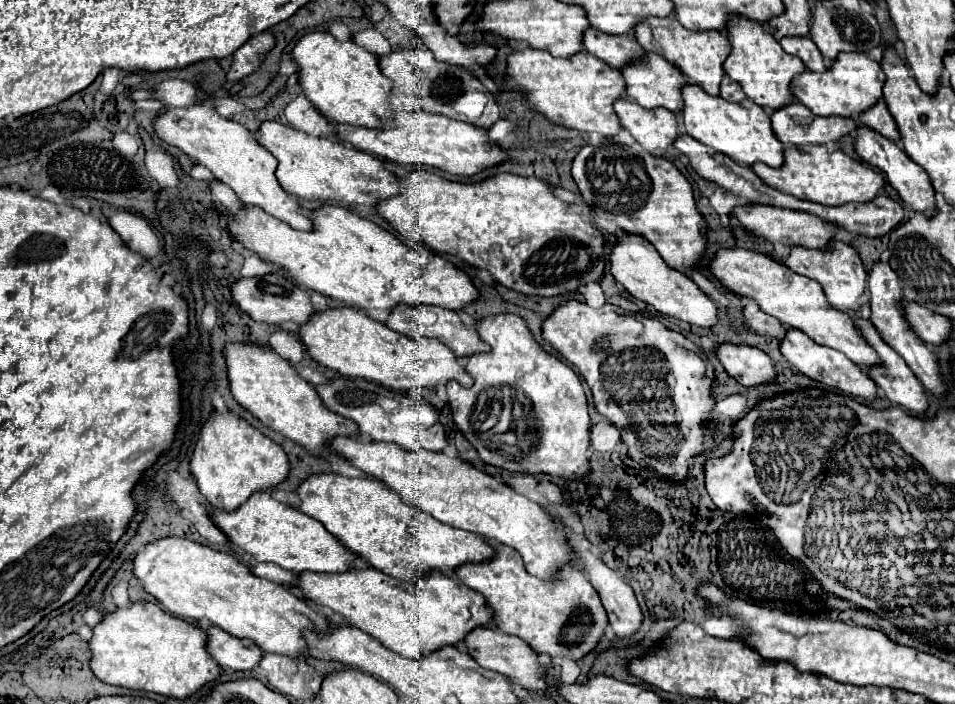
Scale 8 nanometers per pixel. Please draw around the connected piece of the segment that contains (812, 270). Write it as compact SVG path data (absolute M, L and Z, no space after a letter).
M831 240L825 250L809 250L809 248L793 246L789 256L783 258L783 264L789 266L797 274L817 280L821 284L827 300L833 304L833 308L851 310L851 312L859 310L859 306L861 306L859 296L867 288L867 272L863 268L863 262L861 262L857 250L851 248L849 244L839 242L839 240Z

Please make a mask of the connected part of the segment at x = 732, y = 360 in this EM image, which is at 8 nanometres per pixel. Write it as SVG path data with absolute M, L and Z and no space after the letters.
M723 342L715 346L713 354L719 358L727 374L733 376L743 386L771 382L777 376L777 370L771 364L771 358L755 346Z

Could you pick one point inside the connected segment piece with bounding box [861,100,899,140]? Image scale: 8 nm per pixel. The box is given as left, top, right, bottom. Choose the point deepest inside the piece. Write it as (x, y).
(877, 117)

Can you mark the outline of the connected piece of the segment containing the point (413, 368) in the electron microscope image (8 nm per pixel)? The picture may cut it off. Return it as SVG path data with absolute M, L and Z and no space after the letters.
M339 306L315 312L305 324L299 326L299 338L307 346L309 356L343 376L365 378L391 388L393 392L407 392L417 388L433 388L435 384L445 384L447 380L459 380L463 386L471 386L471 376L463 372L463 362L435 338L411 340L393 332L381 322L375 322L365 312Z

